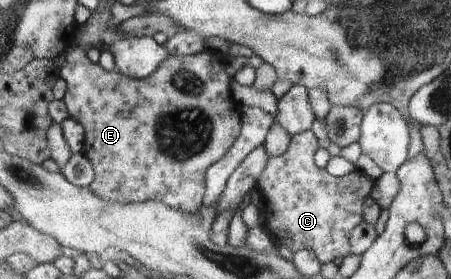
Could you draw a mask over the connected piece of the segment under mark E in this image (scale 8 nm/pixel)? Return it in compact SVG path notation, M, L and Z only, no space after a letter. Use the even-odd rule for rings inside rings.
M72 46L65 51L64 63L59 69L67 83L63 100L70 118L84 127L81 151L92 163L95 173L89 188L100 199L123 204L160 200L177 210L198 211L205 196L206 169L232 147L242 127L240 107L229 88L232 77L224 71L227 57L210 50L187 56L170 54L152 75L139 80L117 70L106 71L88 59L82 46Z

